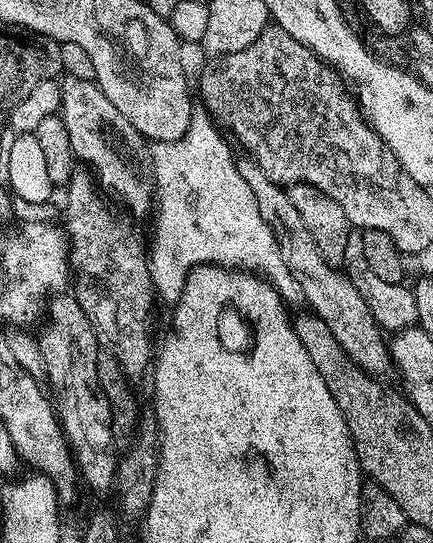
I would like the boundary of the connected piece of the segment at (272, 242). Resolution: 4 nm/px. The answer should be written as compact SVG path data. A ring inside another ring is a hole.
M195 109L192 110L189 129L183 139L150 144L155 232L151 235L149 266L158 298L169 305L177 304L186 289L187 279L196 267L222 265L228 269L252 272L273 284L288 304L299 303L303 299L302 287L289 266L285 265L274 233L262 220L253 190L238 173L237 155L231 152L223 138L224 134L206 110Z

